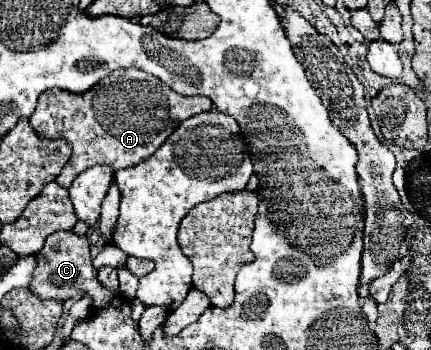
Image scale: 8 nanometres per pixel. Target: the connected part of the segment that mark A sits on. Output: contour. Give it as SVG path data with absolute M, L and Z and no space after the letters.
M118 69L80 95L62 89L44 91L38 97L36 111L30 115L30 125L44 139L64 137L70 141L72 159L56 177L56 183L68 189L78 173L94 165L108 165L114 171L138 165L150 157L182 121L210 109L212 101L208 97L184 97L142 69Z

